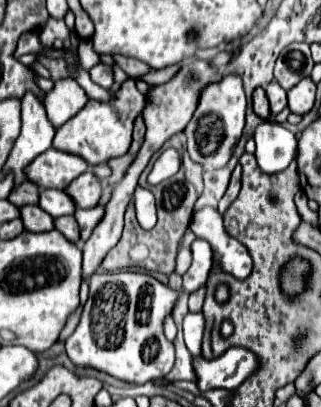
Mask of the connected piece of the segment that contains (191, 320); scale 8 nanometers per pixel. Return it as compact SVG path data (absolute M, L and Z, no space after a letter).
M188 314L184 318L184 342L190 350L192 356L202 358L202 338L204 338L204 328L206 328L206 320L204 314Z

